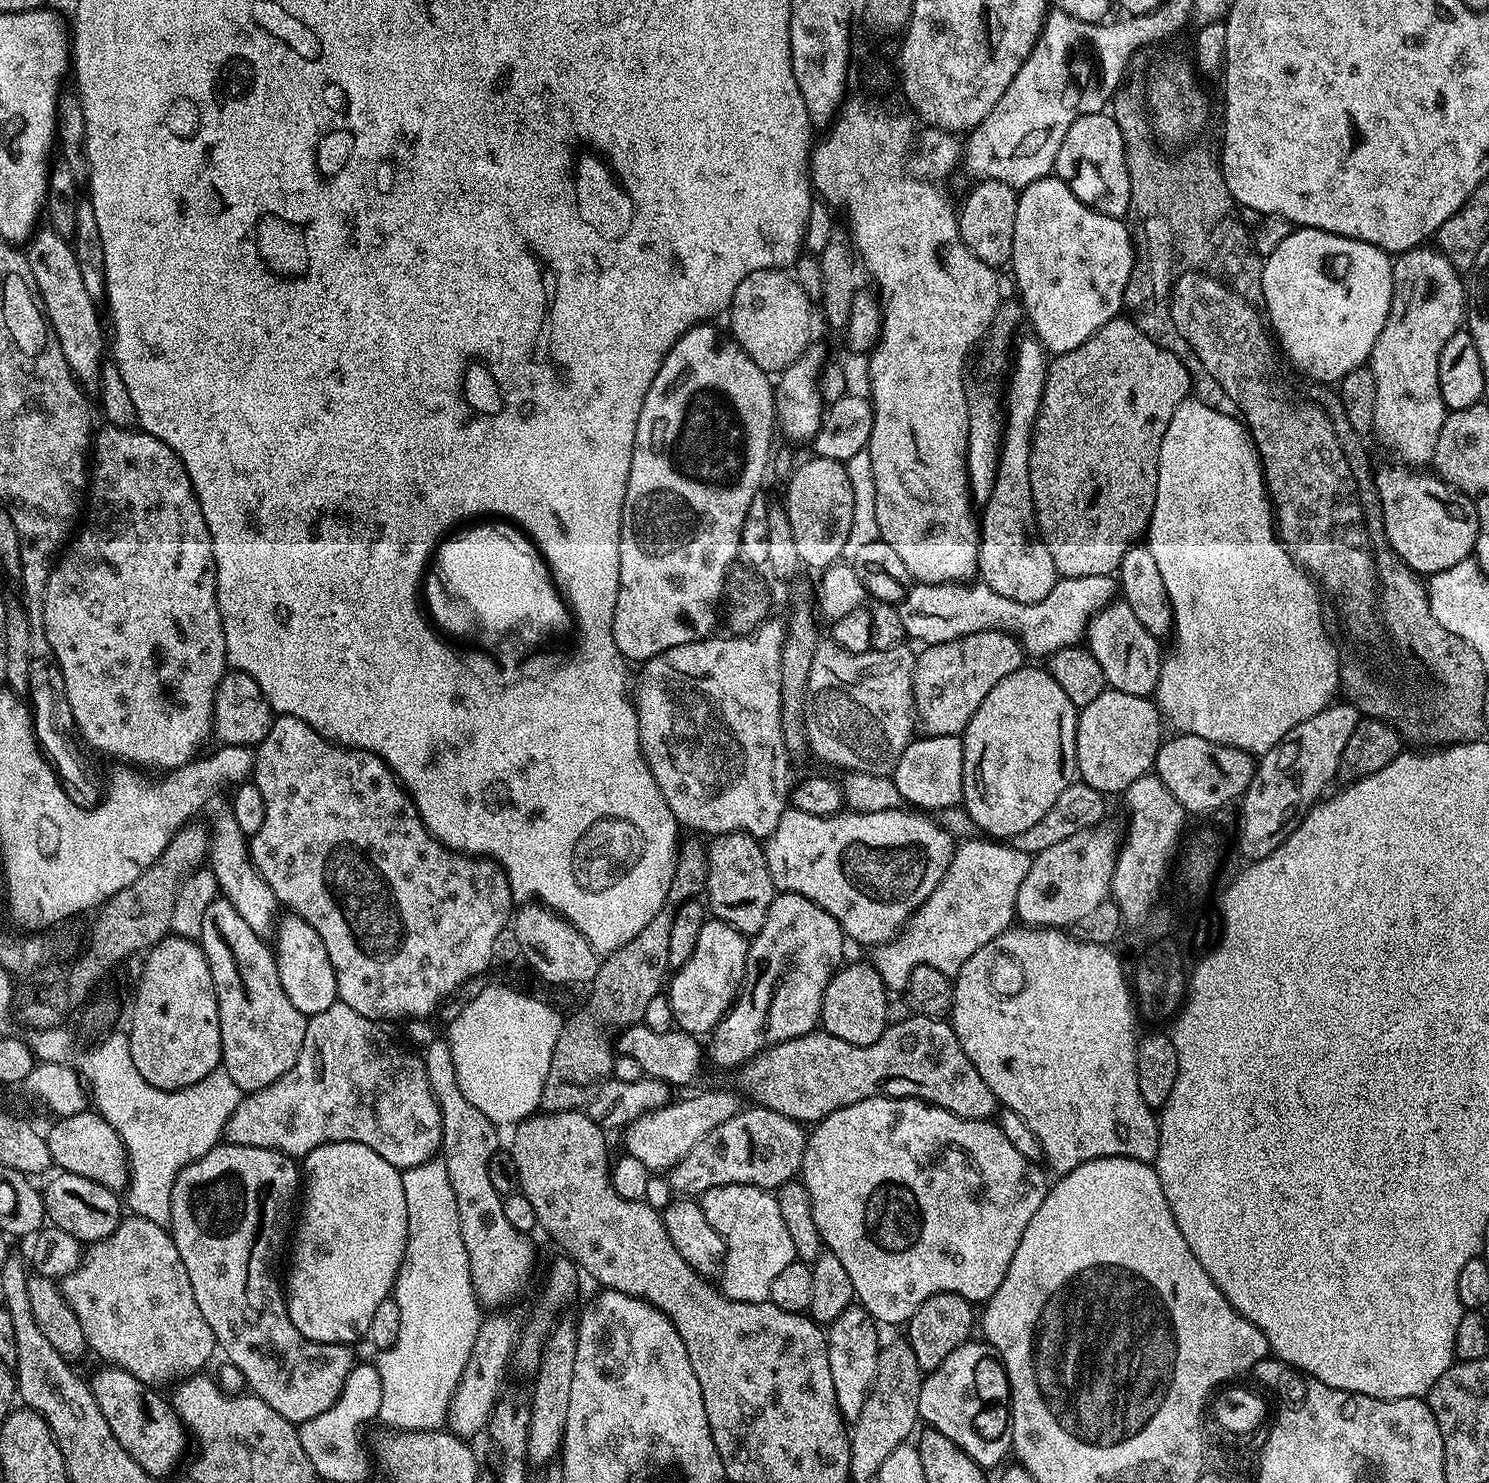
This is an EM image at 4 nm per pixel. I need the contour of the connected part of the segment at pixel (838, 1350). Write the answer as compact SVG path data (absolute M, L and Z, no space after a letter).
M859 1302L852 1303L834 1322L827 1325L828 1357L830 1358L830 1378L834 1378L834 1398L838 1400L838 1410L845 1421L854 1422L866 1406L870 1386L878 1370L878 1354L882 1347L881 1329L872 1315Z

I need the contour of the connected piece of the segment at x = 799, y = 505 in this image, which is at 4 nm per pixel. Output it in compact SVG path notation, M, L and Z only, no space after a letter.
M813 455L805 464L797 463L788 476L786 507L798 558L805 569L823 570L830 567L849 547L848 535L853 521L854 491L850 486L845 461Z

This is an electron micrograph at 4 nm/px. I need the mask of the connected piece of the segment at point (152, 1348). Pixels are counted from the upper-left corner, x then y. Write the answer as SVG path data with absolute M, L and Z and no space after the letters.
M135 1214L125 1215L114 1234L87 1245L78 1267L63 1277L59 1286L82 1326L89 1349L93 1353L96 1351L105 1365L134 1374L138 1382L171 1385L179 1378L199 1373L203 1369L200 1367L212 1355L217 1355L214 1330L210 1330L210 1322L202 1318L202 1310L198 1310L198 1302L194 1302L190 1274L186 1274L182 1254L178 1254L178 1246L174 1246L171 1231L163 1224L155 1224Z

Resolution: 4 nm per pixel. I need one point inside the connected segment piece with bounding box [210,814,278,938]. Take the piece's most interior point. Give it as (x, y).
(239, 881)

